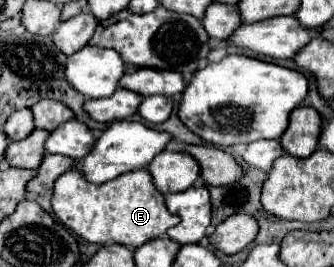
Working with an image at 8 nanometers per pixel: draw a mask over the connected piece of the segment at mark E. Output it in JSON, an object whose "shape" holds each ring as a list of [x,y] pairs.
{"shape":[[[71,169],[71,171],[63,173],[63,175],[55,181],[51,205],[53,205],[53,211],[55,211],[57,219],[59,219],[67,229],[71,229],[71,231],[73,231],[75,235],[79,235],[81,239],[85,239],[85,241],[89,241],[89,243],[97,243],[97,245],[103,245],[103,243],[119,243],[119,245],[125,245],[127,249],[137,249],[137,247],[143,245],[145,241],[165,235],[165,231],[167,231],[169,227],[173,227],[173,225],[179,223],[179,217],[175,217],[175,215],[171,215],[171,213],[167,211],[165,201],[163,201],[163,195],[153,187],[151,175],[149,175],[149,171],[145,171],[145,169],[131,171],[131,173],[123,173],[123,175],[119,175],[119,179],[111,179],[111,181],[101,183],[101,185],[87,183],[87,181],[83,179],[83,175],[79,175],[79,171]]]}

